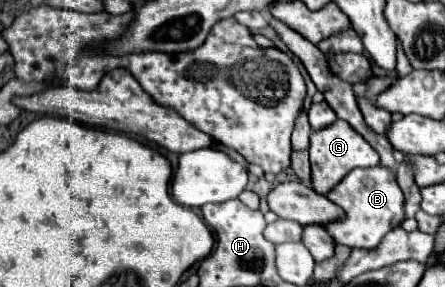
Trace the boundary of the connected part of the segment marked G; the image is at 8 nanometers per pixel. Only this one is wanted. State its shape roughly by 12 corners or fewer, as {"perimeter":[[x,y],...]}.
{"perimeter":[[341,119],[311,133],[311,187],[327,195],[377,151]]}

